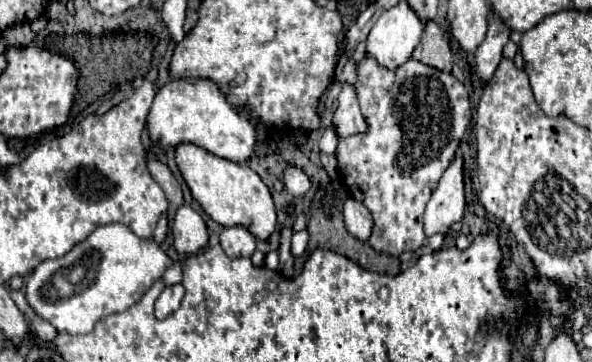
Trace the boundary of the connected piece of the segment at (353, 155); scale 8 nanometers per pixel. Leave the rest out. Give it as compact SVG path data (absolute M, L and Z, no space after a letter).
M365 57L359 63L355 91L361 113L367 121L367 133L339 139L335 157L353 199L361 201L373 215L373 237L369 237L369 245L377 253L399 257L403 251L415 251L425 243L423 211L443 171L455 157L459 141L471 121L469 95L463 83L451 73L443 73L415 59L409 59L397 69L383 69L371 57Z

